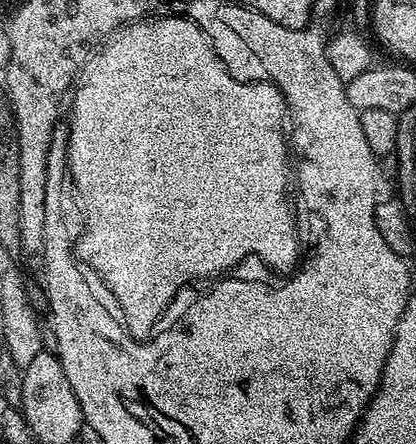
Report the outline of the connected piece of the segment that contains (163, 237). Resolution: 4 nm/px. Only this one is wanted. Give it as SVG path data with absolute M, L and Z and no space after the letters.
M146 16L121 27L100 49L90 53L71 94L73 115L67 118L69 177L72 189L81 197L81 206L85 209L85 232L82 238L76 239L75 254L80 265L90 271L93 269L101 277L102 284L113 293L119 314L121 309L120 317L125 329L132 338L138 340L148 339L154 333L153 325L160 320L161 313L172 304L173 297L188 282L201 284L212 280L251 257L263 259L274 272L289 272L298 265L299 250L297 222L293 219L293 208L287 196L288 190L291 190L291 154L287 149L287 107L281 91L268 80L241 82L231 76L205 33L189 17L152 17Z

